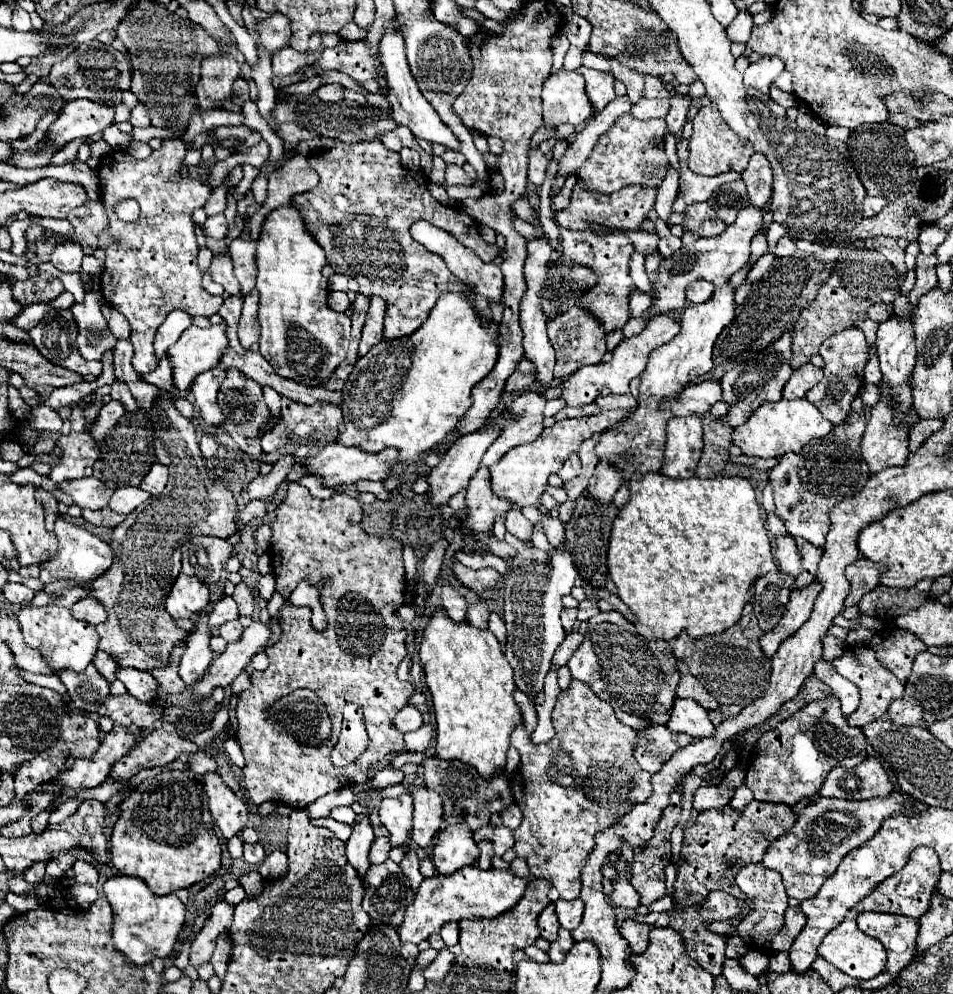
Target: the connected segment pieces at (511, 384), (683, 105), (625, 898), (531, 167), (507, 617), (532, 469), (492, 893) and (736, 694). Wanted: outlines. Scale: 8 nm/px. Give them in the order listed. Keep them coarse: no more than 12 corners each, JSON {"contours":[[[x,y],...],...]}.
{"contours":[[[526,358],[506,380],[506,392],[520,394],[534,384],[534,366]],[[670,82],[668,130],[678,138],[690,108],[690,96],[678,94]],[[622,856],[614,862],[610,902],[630,910],[640,906],[636,888],[628,880],[630,868]],[[528,150],[528,178],[542,184],[546,156],[540,150]],[[566,540],[516,550],[504,582],[504,654],[516,686],[542,690],[566,636],[560,598],[578,568]],[[626,410],[544,428],[490,468],[492,492],[540,506],[548,476]],[[464,866],[426,878],[396,928],[420,944],[442,924],[494,918],[526,880]],[[748,602],[738,624],[674,656],[720,704],[748,706],[768,686],[770,660]]]}

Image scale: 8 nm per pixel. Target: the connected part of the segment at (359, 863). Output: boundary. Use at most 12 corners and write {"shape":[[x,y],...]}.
{"shape":[[368,818],[358,820],[346,842],[346,858],[362,874],[376,836]]}

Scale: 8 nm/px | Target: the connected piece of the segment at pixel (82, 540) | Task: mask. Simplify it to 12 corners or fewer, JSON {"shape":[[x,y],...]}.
{"shape":[[68,524],[58,558],[40,564],[44,584],[90,582],[112,564],[112,550],[88,530]]}

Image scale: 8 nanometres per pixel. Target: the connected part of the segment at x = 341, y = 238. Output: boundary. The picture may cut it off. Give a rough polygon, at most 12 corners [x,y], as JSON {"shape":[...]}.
{"shape":[[380,138],[310,156],[292,198],[328,264],[386,300],[386,340],[462,290],[412,240],[436,216],[486,262],[502,254]]}

